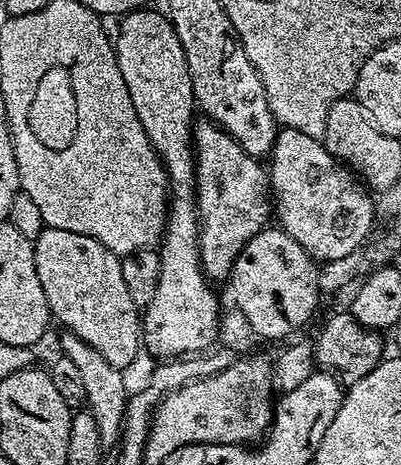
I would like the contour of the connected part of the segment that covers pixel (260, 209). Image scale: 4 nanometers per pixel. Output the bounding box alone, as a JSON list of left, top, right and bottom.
[194,119,272,282]

